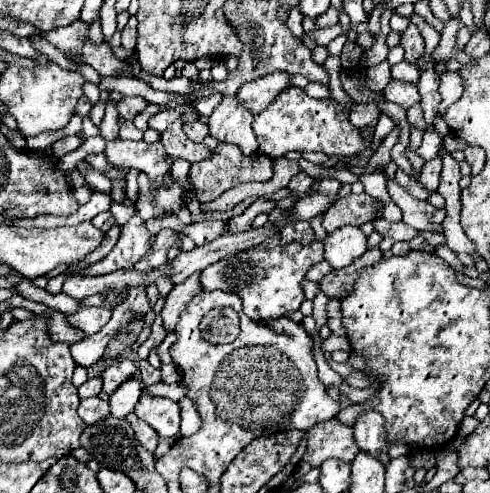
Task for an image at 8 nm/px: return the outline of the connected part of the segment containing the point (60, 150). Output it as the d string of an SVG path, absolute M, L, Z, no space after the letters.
M67 136L53 143L53 153L57 158L62 158L66 153L76 150L83 144L78 136Z

